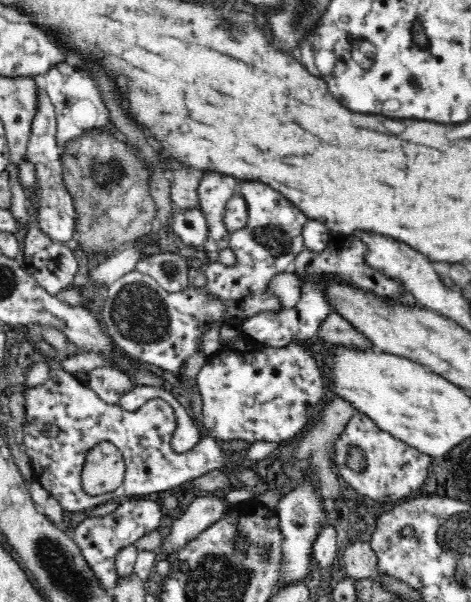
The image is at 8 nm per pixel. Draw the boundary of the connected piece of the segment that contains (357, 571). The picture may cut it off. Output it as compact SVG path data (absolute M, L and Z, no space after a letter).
M369 542L349 543L343 554L346 575L355 580L363 577L377 577L377 556Z

